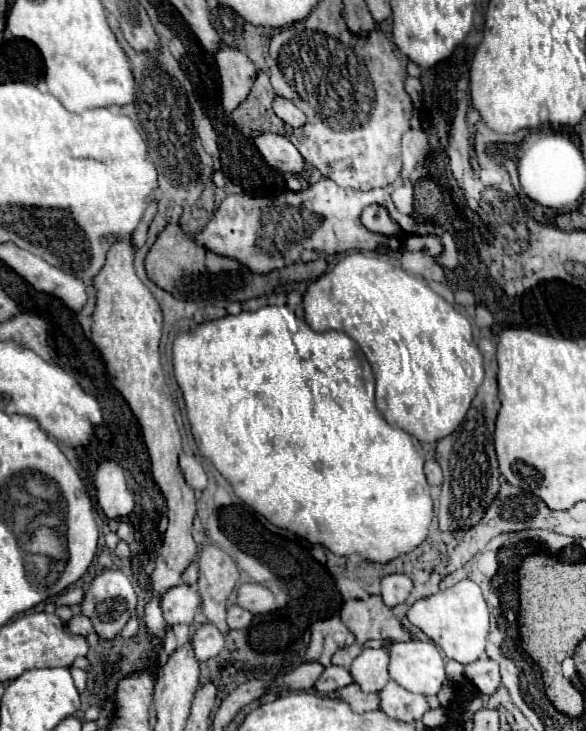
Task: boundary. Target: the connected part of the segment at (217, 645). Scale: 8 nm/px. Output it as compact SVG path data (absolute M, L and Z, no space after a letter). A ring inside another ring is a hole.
M203 624L195 630L195 634L191 638L191 644L193 644L195 658L199 662L205 662L209 658L215 658L221 652L221 648L225 644L225 638L223 638L223 634L219 634L219 630L215 630L215 626Z

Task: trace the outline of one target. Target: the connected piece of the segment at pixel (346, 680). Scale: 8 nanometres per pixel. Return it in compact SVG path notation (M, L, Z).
M331 664L331 666L327 666L323 670L323 674L319 676L319 680L315 682L315 688L317 688L317 692L327 694L327 692L333 692L337 688L343 688L343 686L347 686L351 682L353 682L353 678L351 678L351 674L349 674L347 668L341 668L341 666L333 666Z

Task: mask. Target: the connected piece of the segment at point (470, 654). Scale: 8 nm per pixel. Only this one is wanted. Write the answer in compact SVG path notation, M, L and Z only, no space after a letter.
M461 580L447 590L441 590L433 596L413 602L413 606L407 612L407 620L419 630L423 630L451 660L467 664L485 656L489 610L483 600L481 588L473 580Z

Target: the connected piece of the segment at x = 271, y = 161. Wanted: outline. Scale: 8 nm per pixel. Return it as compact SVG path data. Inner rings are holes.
M261 134L255 138L255 144L267 164L281 172L299 174L305 168L305 160L299 150L289 142L289 138L279 134Z

